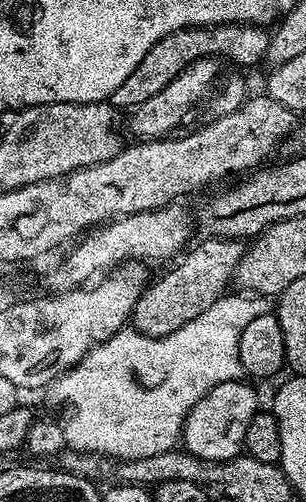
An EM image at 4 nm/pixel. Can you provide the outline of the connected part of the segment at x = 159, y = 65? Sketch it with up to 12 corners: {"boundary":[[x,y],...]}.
{"boundary":[[190,26],[157,40],[111,93],[145,104],[202,58],[262,63],[262,26]]}

